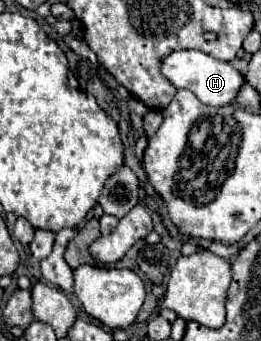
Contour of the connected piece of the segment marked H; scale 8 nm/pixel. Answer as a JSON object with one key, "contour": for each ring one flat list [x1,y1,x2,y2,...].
{"contour":[[176,50,162,60,160,70,170,84,174,84,176,88,192,90,208,106,230,104,234,100,238,88,244,84,244,78,232,68,232,64,216,60,216,58,212,58,200,50]]}

